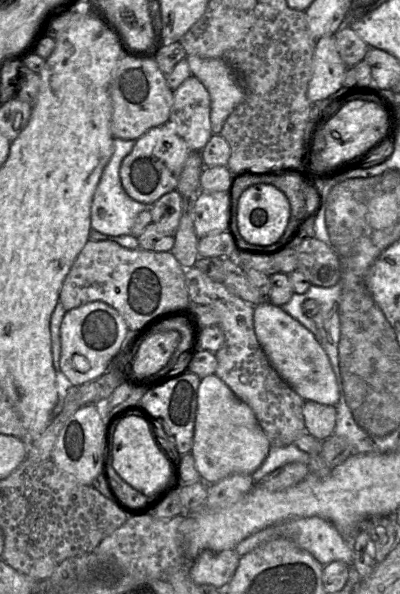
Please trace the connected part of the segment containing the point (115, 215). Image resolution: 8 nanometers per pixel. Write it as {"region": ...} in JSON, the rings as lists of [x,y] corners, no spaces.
{"region":[[[114,139],[114,152],[105,166],[95,190],[91,206],[91,228],[108,236],[131,234],[136,217],[150,206],[132,199],[124,190],[120,179],[123,159],[132,151],[135,140]]]}

